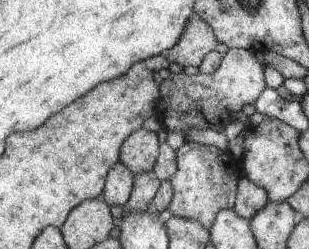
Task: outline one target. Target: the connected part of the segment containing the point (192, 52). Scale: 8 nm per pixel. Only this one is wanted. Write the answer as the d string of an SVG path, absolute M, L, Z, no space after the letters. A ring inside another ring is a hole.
M196 17L188 23L183 38L172 47L170 51L162 52L169 61L180 66L198 67L210 54L210 50L216 48L216 38L212 34L212 27L207 21Z

